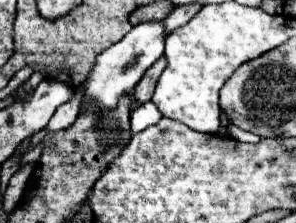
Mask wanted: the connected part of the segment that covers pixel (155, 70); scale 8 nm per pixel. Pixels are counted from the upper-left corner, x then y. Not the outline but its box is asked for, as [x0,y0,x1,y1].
[134,56,166,102]

